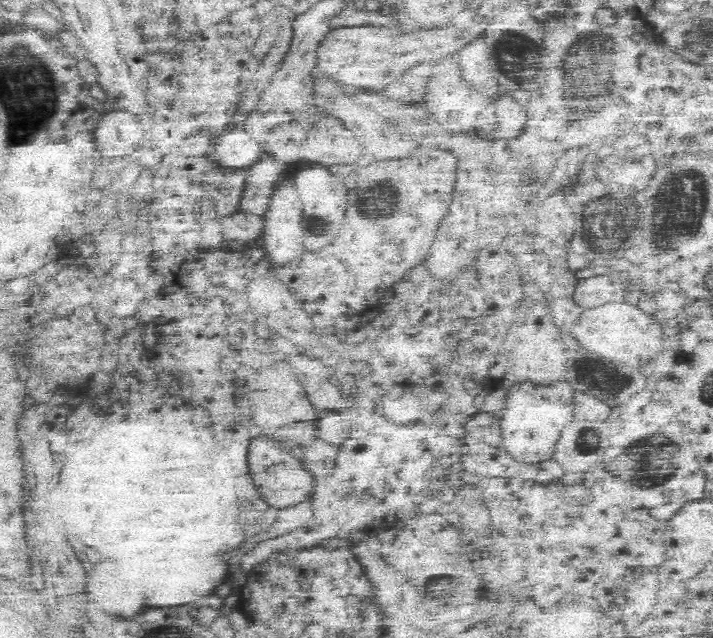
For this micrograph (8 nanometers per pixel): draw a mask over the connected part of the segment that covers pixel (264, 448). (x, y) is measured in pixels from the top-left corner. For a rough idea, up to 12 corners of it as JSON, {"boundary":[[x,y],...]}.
{"boundary":[[256,436],[244,450],[272,514],[310,503],[315,487],[297,452]]}

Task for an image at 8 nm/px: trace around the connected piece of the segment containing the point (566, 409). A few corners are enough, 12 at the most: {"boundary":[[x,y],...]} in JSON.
{"boundary":[[522,381],[503,392],[493,421],[505,452],[552,459],[576,422],[573,386]]}

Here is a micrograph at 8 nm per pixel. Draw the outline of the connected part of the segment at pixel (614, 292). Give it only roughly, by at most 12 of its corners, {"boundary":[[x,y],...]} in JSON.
{"boundary":[[583,272],[573,299],[583,311],[621,302],[622,286]]}

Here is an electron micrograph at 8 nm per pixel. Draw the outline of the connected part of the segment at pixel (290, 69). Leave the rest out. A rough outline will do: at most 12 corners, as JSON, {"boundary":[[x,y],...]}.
{"boundary":[[342,2],[294,21],[284,66],[242,127],[262,142],[312,103],[312,70]]}

